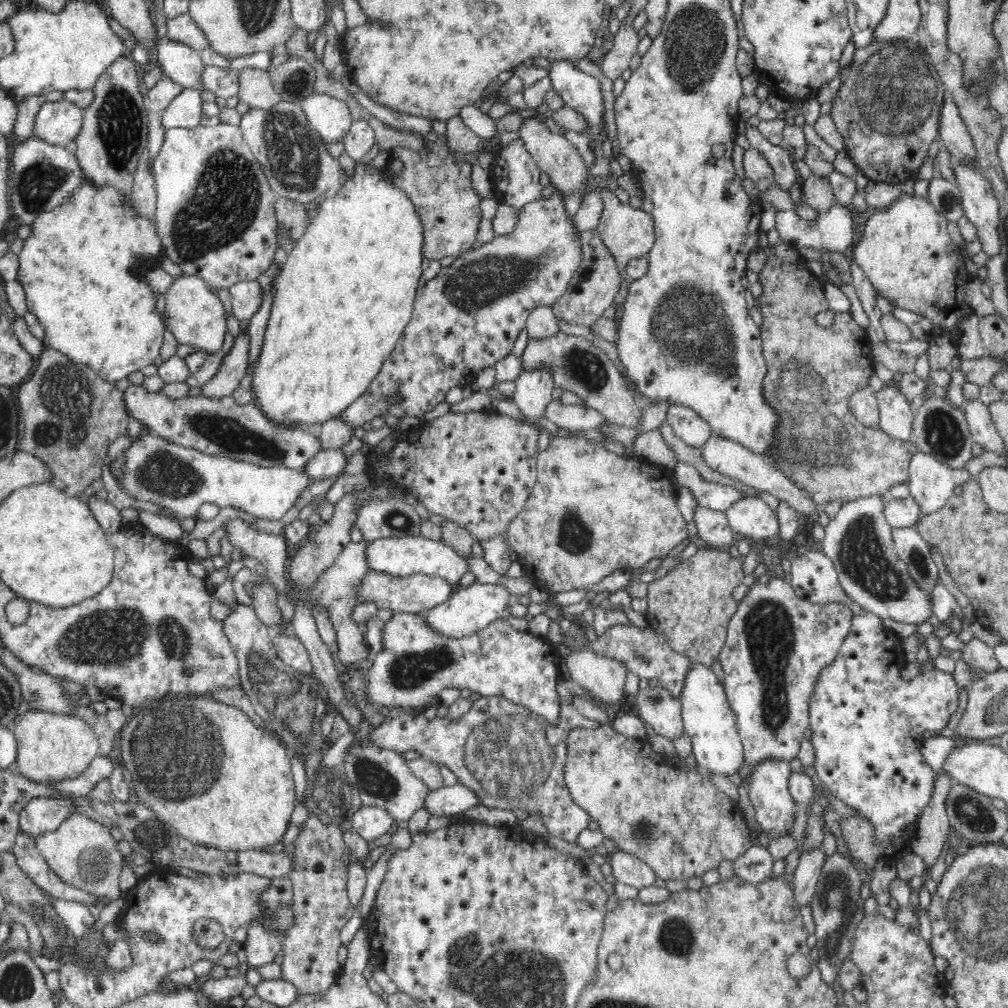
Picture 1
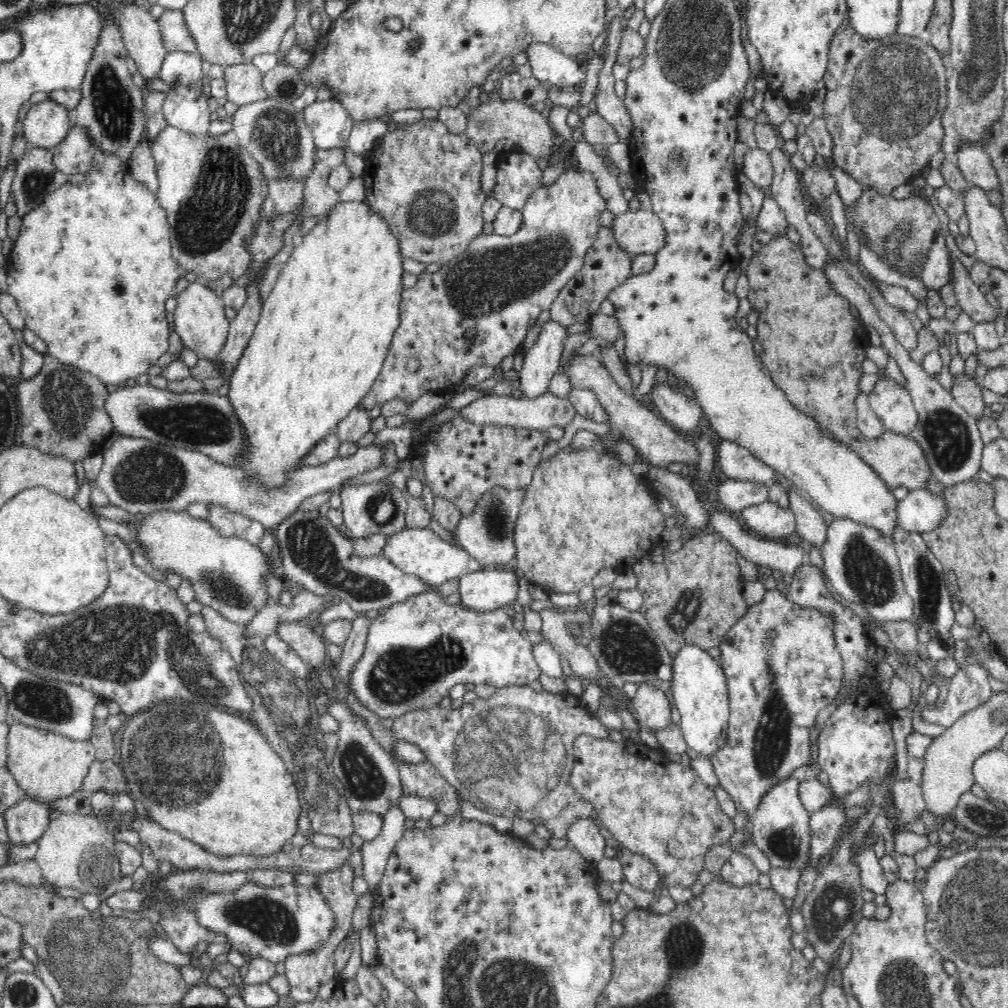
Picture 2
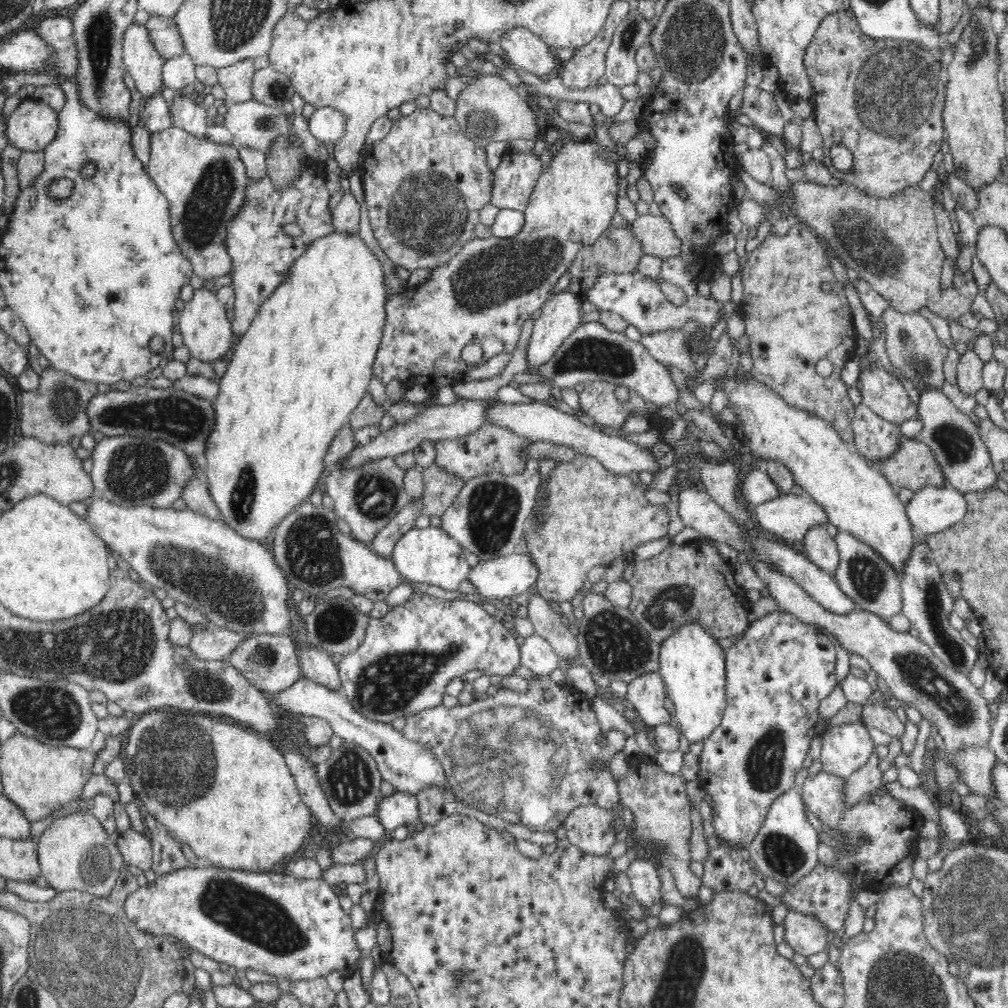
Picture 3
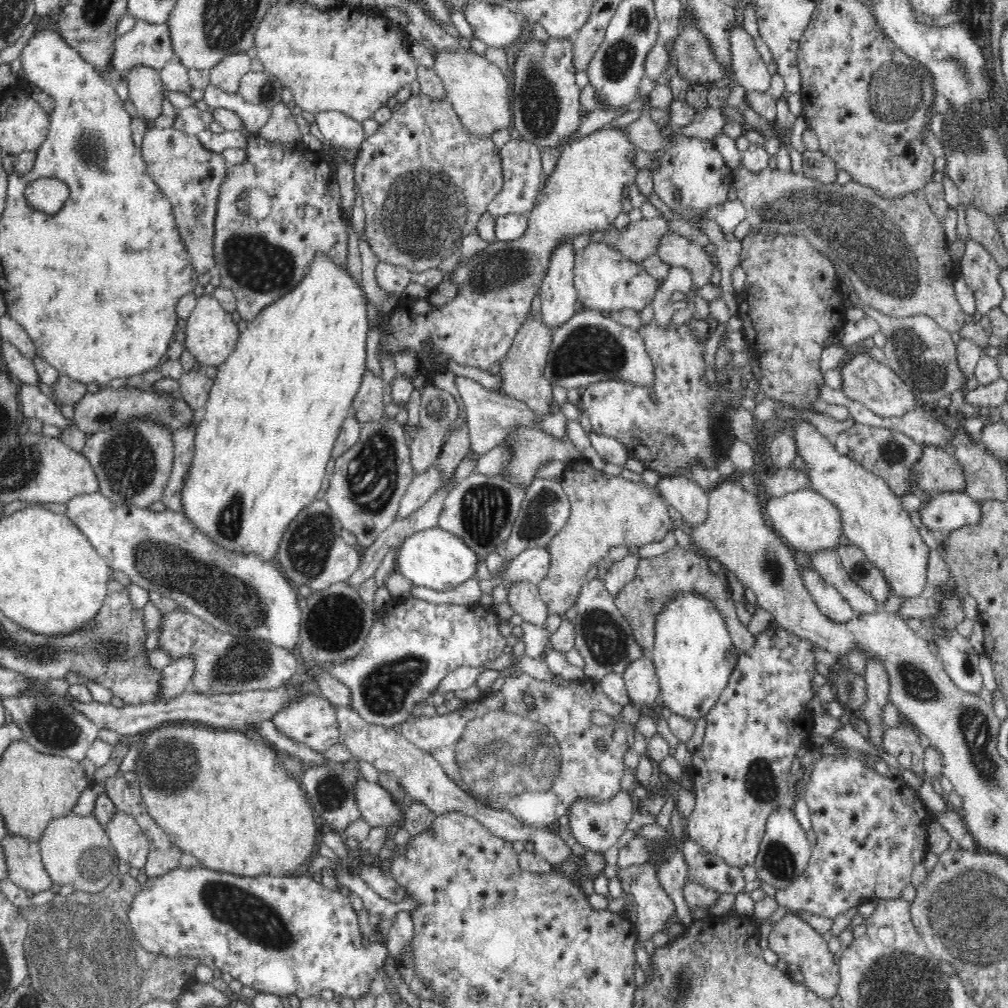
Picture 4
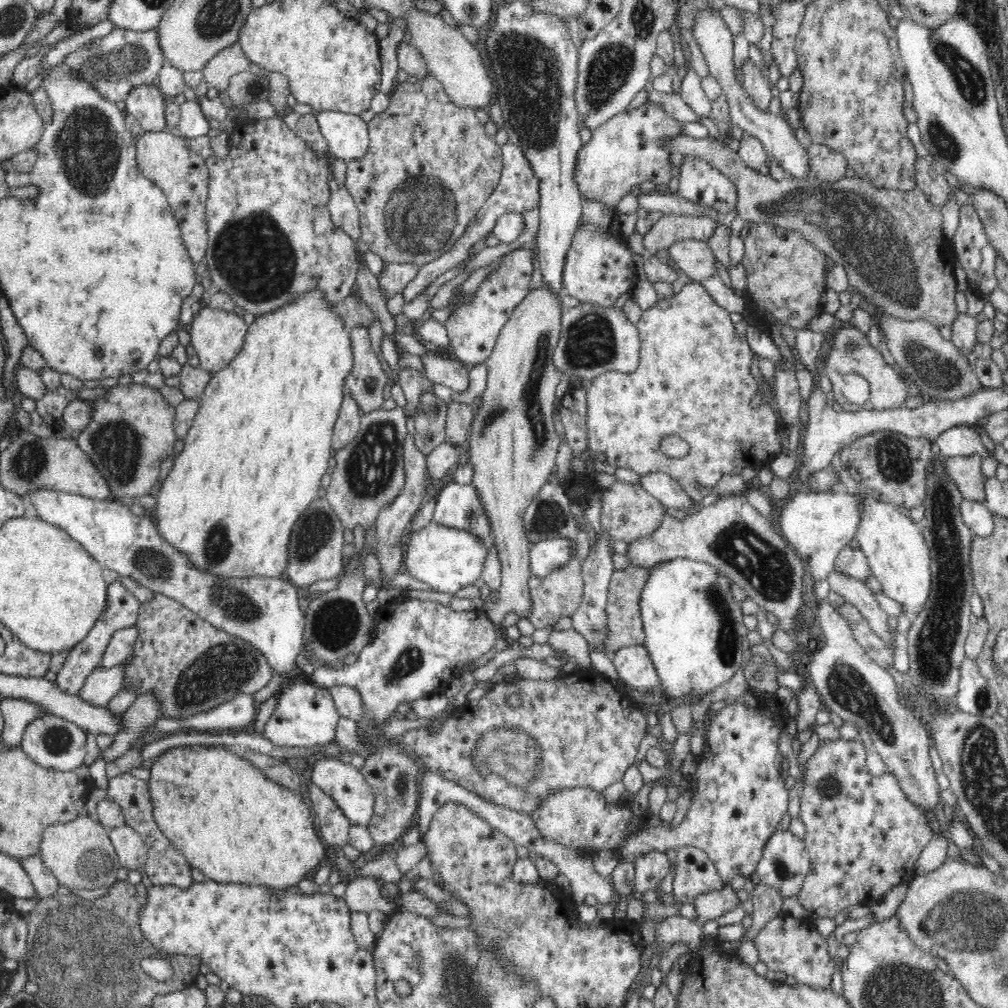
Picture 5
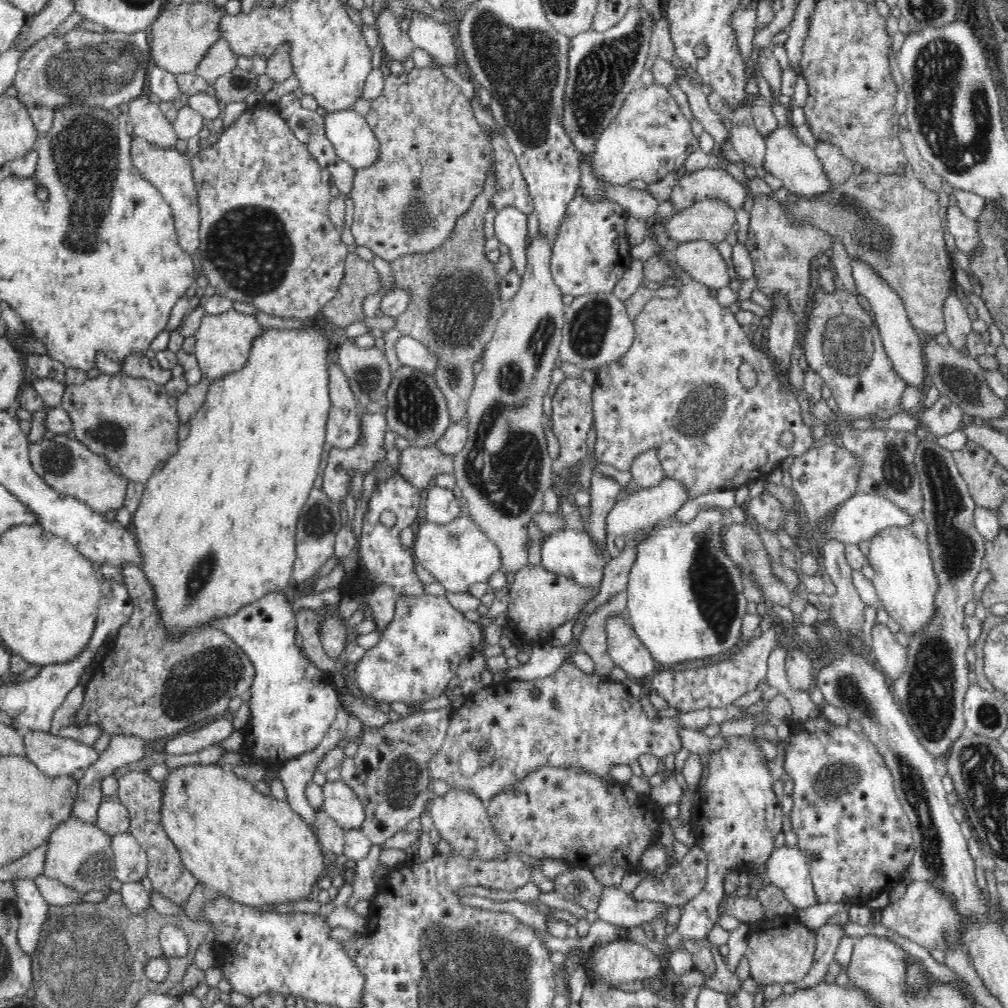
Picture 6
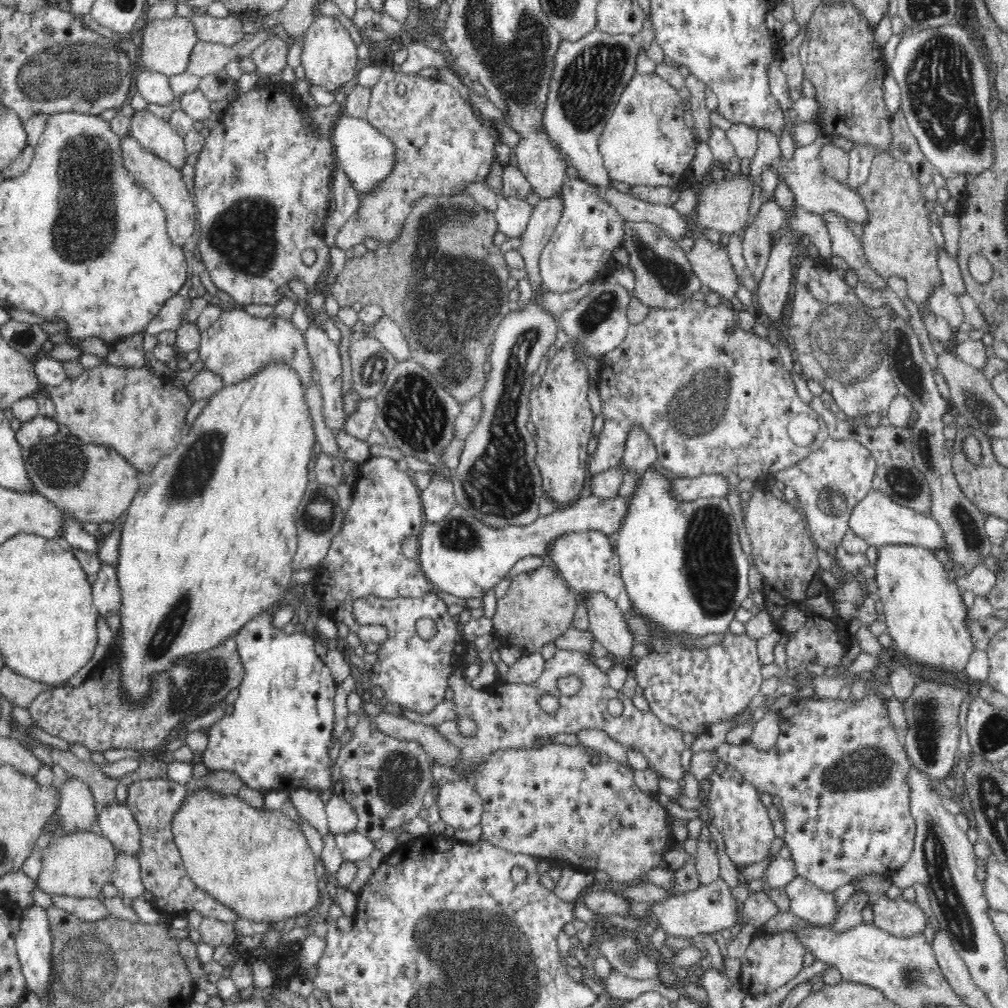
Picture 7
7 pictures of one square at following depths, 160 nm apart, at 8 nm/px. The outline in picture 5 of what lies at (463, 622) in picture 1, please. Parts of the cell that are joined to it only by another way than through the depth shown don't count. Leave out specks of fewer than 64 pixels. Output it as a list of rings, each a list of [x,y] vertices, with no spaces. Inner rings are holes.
[[[554,536],[533,543],[529,553],[530,568],[534,578],[537,579],[564,567],[573,559],[573,543],[570,539]]]

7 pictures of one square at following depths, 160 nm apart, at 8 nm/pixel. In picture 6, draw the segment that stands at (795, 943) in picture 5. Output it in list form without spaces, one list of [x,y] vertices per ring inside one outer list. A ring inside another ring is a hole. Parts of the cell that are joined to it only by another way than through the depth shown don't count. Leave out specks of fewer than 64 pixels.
[[[793,915],[765,920],[762,926],[760,934],[747,936],[745,956],[749,960],[750,976],[760,986],[767,986],[768,984],[784,985],[788,982],[797,983],[808,974],[808,970],[812,966],[816,950],[816,932],[802,925]]]

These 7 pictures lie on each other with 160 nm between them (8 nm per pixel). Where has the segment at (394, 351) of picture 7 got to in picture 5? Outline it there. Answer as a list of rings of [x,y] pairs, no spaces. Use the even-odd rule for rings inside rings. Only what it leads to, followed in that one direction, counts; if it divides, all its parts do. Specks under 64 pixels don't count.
[[[446,354],[443,357],[426,355],[420,358],[424,365],[424,375],[432,383],[443,384],[455,392],[466,392],[470,386],[469,367]]]

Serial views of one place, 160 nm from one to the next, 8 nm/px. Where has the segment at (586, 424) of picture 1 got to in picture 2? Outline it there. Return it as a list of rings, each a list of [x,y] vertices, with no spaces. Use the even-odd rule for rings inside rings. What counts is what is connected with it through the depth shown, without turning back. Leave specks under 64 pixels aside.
[[[552,393],[537,396],[536,398],[514,398],[507,395],[488,395],[472,401],[462,407],[462,419],[468,419],[470,423],[490,424],[498,427],[529,428],[542,432],[548,432],[548,428],[558,426],[564,428],[572,422],[577,410],[567,398],[558,398]]]

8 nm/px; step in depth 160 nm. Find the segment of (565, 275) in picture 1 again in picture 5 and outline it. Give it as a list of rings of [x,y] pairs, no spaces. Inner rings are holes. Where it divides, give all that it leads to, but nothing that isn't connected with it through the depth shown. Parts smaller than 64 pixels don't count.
[[[646,102],[638,110],[624,111],[624,114],[617,114],[597,126],[592,130],[589,142],[578,152],[576,182],[582,199],[603,204],[615,213],[622,197],[636,186],[634,180],[644,182],[646,174],[654,174],[656,184],[668,184],[673,178],[670,156],[674,150],[666,149],[664,144],[684,135],[680,123],[670,118],[662,108],[648,106]],[[518,248],[504,254],[495,269],[480,284],[474,300],[469,301],[469,306],[458,308],[448,317],[445,323],[449,338],[447,348],[450,355],[467,367],[486,363],[503,324],[506,324],[516,306],[530,293],[530,278],[534,272],[532,256],[534,254],[531,248]]]

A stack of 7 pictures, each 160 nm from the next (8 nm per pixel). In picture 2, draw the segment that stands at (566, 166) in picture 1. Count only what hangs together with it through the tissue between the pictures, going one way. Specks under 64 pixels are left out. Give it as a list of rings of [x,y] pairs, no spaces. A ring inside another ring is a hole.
[[[497,93],[491,96],[489,102],[482,104],[478,112],[468,116],[465,134],[476,143],[482,155],[495,150],[495,144],[501,138],[510,138],[522,152],[536,160],[543,158],[549,163],[555,161],[558,156],[556,150],[559,142],[555,137],[555,131],[548,125],[548,120],[532,106],[526,106],[521,101],[501,101]]]

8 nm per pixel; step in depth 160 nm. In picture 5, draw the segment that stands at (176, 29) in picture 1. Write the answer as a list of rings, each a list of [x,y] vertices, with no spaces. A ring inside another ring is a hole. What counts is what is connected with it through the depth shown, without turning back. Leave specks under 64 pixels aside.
[[[115,27],[102,40],[88,44],[82,52],[76,52],[72,56],[68,55],[68,58],[64,58],[64,62],[66,64],[62,64],[62,66],[74,69],[76,74],[77,70],[82,70],[82,74],[88,74],[86,78],[92,80],[90,86],[94,87],[94,90],[98,91],[98,94],[102,95],[104,99],[117,103],[125,101],[134,87],[140,87],[142,83],[155,84],[158,72],[165,63],[165,58],[158,44],[157,29],[138,32]]]

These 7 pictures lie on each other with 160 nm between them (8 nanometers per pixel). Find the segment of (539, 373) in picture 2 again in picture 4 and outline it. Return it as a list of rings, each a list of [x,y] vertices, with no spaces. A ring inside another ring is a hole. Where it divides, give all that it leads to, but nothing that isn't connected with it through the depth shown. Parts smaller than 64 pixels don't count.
[[[558,242],[550,254],[548,272],[541,284],[542,322],[555,331],[576,312],[577,291],[574,287],[576,252],[572,242]]]

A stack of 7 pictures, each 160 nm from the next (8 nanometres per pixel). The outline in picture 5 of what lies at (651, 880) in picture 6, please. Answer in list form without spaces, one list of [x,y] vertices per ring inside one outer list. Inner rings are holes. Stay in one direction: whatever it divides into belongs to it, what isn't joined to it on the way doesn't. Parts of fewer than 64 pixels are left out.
[[[683,846],[676,850],[677,864],[673,879],[673,896],[681,904],[692,903],[702,893],[723,888],[722,879],[712,859],[695,846]]]

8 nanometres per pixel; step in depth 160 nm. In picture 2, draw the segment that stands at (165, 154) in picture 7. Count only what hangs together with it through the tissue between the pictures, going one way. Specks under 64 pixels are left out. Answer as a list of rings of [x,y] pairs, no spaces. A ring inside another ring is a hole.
[[[135,3],[120,7],[117,19],[128,56],[134,59],[144,80],[158,77],[167,53],[158,21],[148,9]]]

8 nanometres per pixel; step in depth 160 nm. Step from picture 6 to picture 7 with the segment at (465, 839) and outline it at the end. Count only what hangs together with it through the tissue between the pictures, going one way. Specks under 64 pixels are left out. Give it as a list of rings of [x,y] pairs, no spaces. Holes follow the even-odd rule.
[[[468,780],[440,785],[437,805],[440,818],[454,829],[468,829],[480,825],[483,800],[474,784]]]

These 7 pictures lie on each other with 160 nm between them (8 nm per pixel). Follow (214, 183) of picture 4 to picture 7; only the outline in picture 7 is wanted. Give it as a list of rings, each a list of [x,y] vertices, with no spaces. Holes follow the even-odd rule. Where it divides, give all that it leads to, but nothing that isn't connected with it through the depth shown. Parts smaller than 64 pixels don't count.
[[[124,136],[121,142],[122,157],[125,168],[131,172],[136,183],[151,193],[153,199],[160,203],[166,216],[166,227],[170,239],[178,245],[195,234],[195,201],[188,192],[186,182],[182,180],[182,171],[174,169],[166,160],[147,152],[134,137]]]

